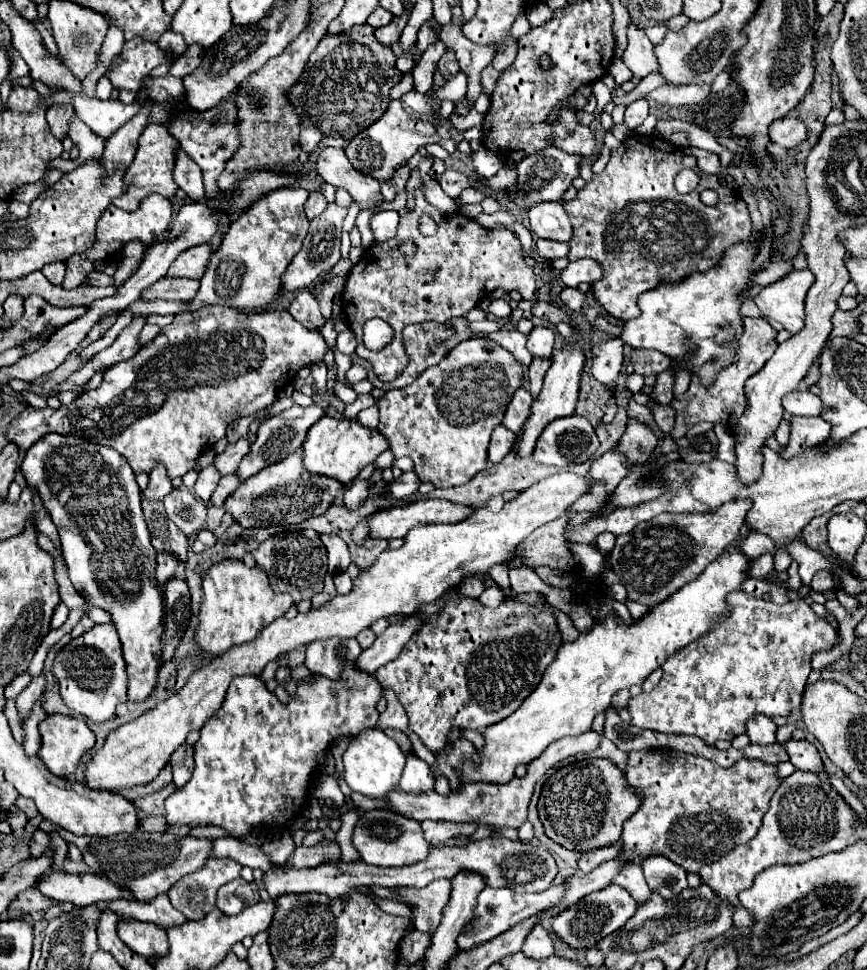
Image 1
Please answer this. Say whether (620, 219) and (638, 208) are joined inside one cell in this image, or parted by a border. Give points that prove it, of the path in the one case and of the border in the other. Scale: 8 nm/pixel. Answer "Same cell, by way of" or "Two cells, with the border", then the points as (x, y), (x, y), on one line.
Same cell, by way of (627, 209)

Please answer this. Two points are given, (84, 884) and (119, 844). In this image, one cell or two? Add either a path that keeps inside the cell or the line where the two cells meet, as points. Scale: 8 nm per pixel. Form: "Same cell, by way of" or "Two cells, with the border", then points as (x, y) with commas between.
Two cells, with the border (88, 871), (95, 874), (103, 874), (105, 878), (110, 878), (111, 882), (123, 886), (124, 889), (128, 890), (128, 893), (134, 894), (135, 900)

